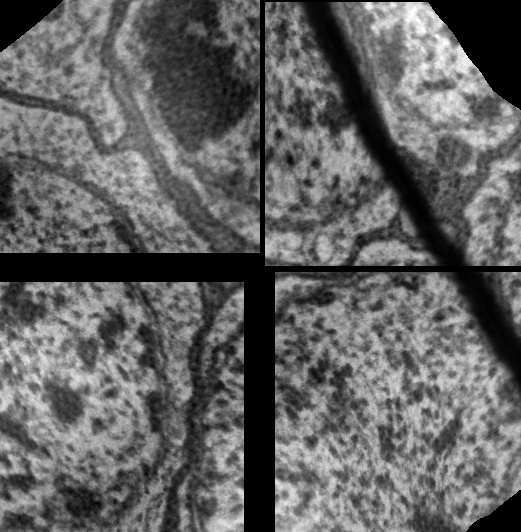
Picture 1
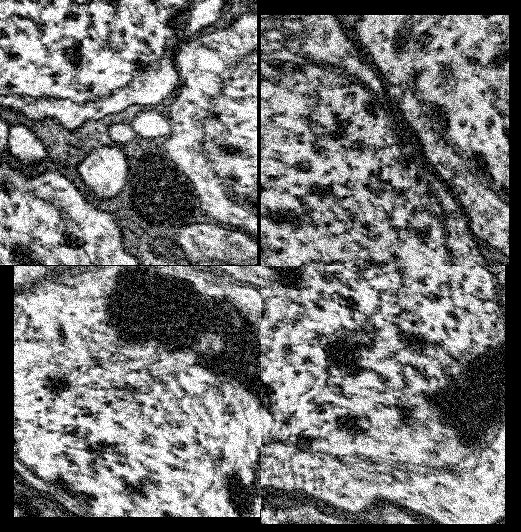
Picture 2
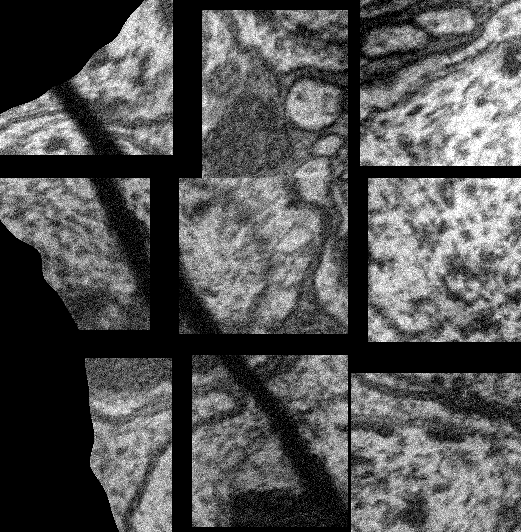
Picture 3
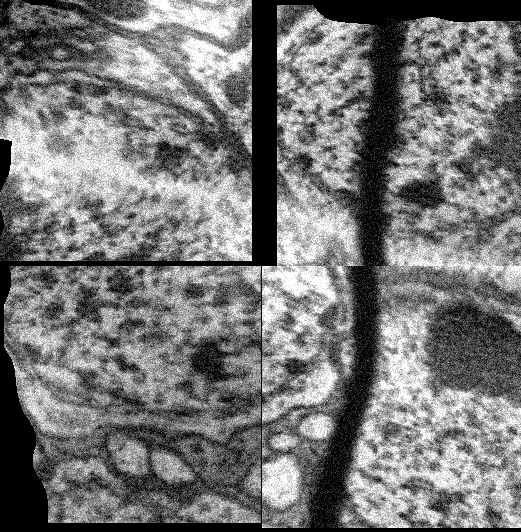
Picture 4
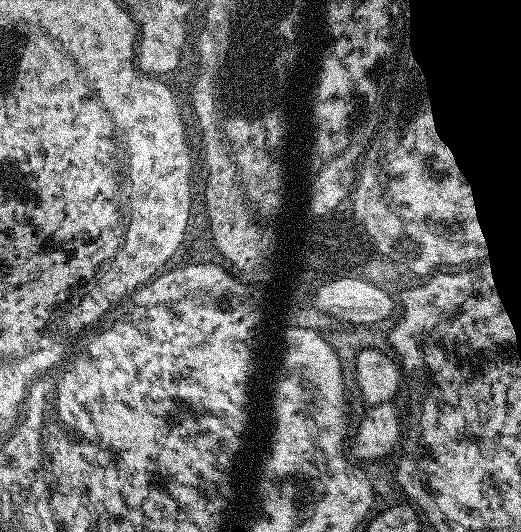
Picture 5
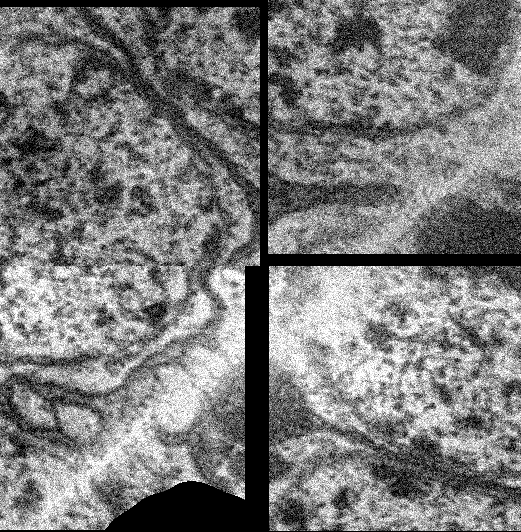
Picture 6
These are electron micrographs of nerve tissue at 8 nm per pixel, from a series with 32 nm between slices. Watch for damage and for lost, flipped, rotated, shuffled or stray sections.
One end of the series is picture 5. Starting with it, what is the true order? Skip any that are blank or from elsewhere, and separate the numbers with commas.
5, 6, 1, 3, 2, 4

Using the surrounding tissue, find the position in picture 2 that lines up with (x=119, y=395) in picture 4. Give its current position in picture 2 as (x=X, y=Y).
(x=0, y=78)

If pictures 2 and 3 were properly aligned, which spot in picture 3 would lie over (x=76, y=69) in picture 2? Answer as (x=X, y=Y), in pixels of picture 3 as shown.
(x=404, y=140)

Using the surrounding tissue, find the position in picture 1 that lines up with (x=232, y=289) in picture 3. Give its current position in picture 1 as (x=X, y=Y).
(x=286, y=196)

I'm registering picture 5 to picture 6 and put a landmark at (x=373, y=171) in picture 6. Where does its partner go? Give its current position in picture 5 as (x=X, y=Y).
(x=166, y=151)

